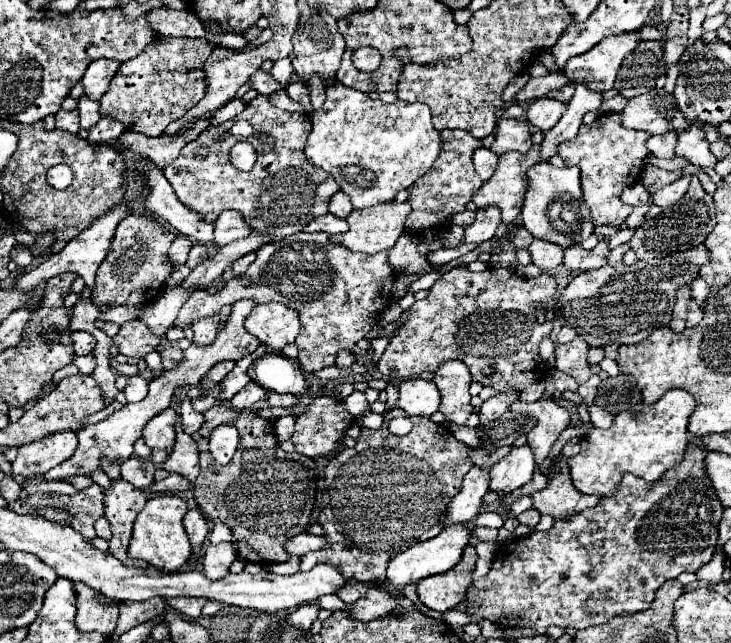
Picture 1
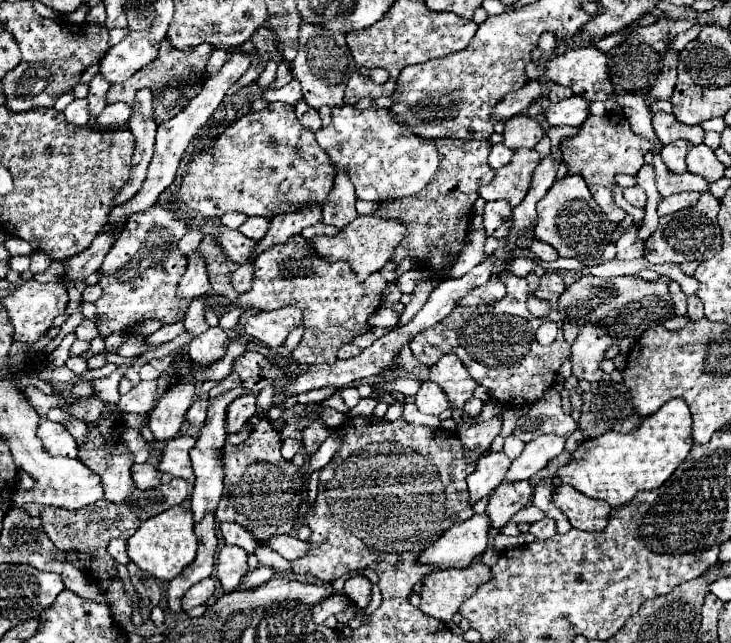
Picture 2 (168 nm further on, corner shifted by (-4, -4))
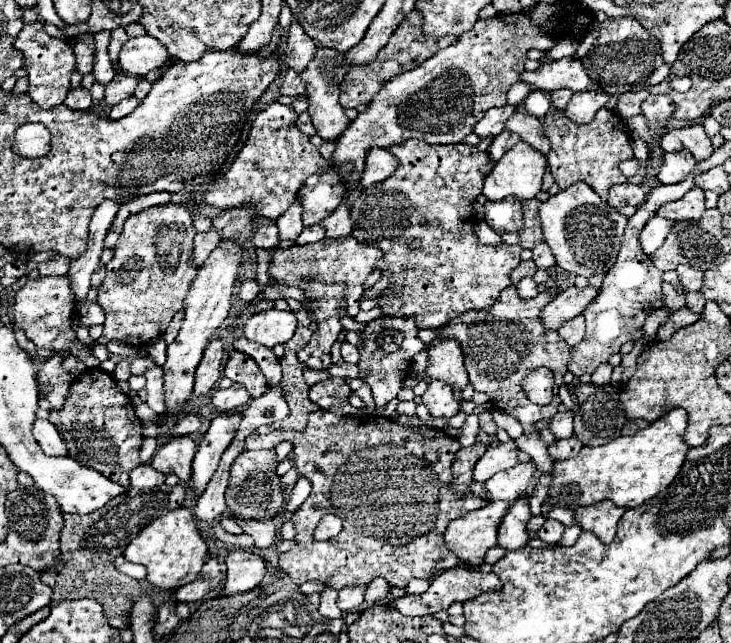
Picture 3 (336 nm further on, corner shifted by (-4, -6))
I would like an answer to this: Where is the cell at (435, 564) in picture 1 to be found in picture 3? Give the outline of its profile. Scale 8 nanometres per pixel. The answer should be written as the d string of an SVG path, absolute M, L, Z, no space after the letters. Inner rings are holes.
M508 501L488 503L486 507L452 521L444 533L446 545L460 557L462 563L470 561L476 567L482 565L486 551L498 545L498 527L512 505L514 503Z

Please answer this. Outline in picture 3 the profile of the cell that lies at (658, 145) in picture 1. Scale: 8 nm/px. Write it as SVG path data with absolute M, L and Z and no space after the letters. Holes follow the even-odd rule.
M688 151L666 153L666 161L662 165L662 171L658 173L658 181L664 185L680 183L694 169L694 165L696 165L696 159Z

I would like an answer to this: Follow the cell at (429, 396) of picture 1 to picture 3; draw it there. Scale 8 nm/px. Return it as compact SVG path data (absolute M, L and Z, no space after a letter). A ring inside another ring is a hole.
M432 381L428 385L428 391L422 395L422 403L428 407L432 417L450 419L460 411L460 403L456 403L452 387L442 381Z

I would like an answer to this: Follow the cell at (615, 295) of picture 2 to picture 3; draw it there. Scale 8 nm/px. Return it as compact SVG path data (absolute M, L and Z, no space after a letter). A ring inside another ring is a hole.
M568 287L566 291L558 293L542 311L540 311L540 319L542 319L542 325L548 329L548 331L558 331L562 323L578 317L588 305L590 301L598 295L596 289L592 287L584 287L584 289L578 289L578 287Z

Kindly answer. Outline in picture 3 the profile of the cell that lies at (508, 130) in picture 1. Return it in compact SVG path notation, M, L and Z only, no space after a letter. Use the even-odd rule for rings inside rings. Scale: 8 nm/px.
M514 111L512 117L506 121L506 131L518 133L522 137L522 141L530 143L534 149L542 151L544 155L550 151L550 141L548 137L542 133L542 123L540 119L524 113L524 111Z

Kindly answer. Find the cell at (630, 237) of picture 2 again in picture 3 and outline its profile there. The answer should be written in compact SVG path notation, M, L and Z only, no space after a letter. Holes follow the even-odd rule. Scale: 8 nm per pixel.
M654 217L646 227L644 233L640 235L640 243L642 243L642 251L646 255L652 255L658 247L662 247L664 239L668 237L668 233L672 231L676 221L664 219L664 217Z

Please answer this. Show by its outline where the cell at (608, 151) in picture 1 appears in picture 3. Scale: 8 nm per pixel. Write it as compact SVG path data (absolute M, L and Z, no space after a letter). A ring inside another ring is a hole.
M552 109L544 115L546 137L550 139L550 153L548 153L548 167L554 175L554 181L560 189L568 189L578 181L588 183L602 199L606 199L610 185L626 181L618 165L626 159L632 159L632 145L630 135L618 113L600 109L598 115L590 123L574 123L570 121L564 111Z

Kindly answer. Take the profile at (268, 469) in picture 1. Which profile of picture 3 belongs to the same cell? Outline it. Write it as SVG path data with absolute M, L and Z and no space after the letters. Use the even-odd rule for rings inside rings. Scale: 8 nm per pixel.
M244 451L238 455L232 467L238 467L238 471L232 469L232 485L226 489L226 505L234 515L242 519L278 519L284 505L284 491L280 487L280 477L276 477L276 453L270 451Z

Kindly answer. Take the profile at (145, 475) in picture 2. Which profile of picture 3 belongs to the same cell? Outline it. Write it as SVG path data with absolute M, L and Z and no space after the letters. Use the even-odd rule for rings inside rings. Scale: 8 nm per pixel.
M144 463L138 465L134 471L130 471L130 485L138 487L138 489L146 489L146 487L158 487L166 481L166 475L156 471L152 465Z

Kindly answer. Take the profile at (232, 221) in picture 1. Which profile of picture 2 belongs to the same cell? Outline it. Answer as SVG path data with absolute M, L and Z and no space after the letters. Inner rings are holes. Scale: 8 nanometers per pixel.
M248 217L248 219L238 227L238 231L240 231L244 237L248 237L248 239L258 241L258 239L262 239L262 237L266 235L268 225L270 225L270 221L268 221L266 217Z

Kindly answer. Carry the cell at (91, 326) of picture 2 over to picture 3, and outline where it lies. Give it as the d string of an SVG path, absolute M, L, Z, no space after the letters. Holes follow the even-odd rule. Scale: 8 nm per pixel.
M84 301L82 307L78 309L78 315L80 315L82 325L86 325L86 327L104 323L104 317L106 317L106 313L102 311L102 307L96 301Z

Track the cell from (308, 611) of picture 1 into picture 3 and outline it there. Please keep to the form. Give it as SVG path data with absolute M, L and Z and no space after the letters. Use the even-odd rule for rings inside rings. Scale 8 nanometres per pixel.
M348 585L348 587L340 589L340 595L338 595L340 611L344 611L344 613L358 611L364 603L364 593L366 593L366 585Z

